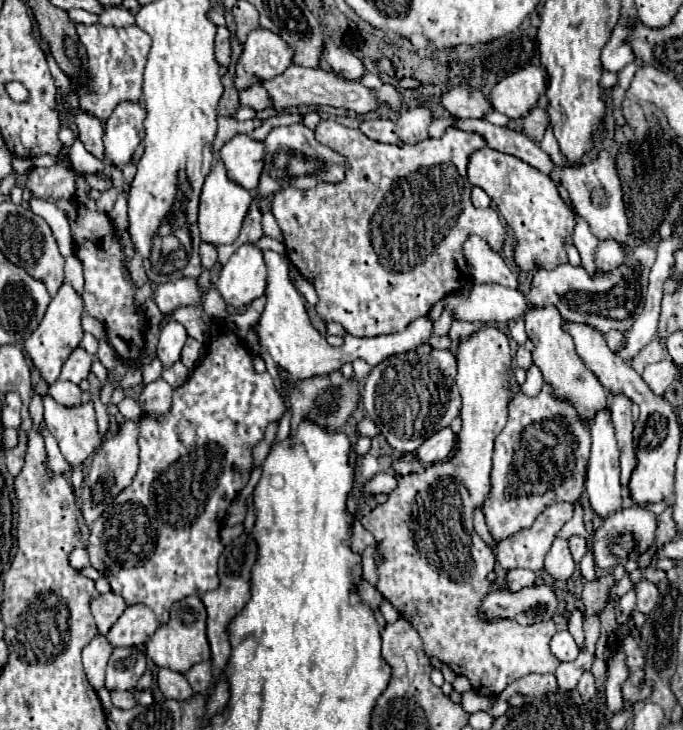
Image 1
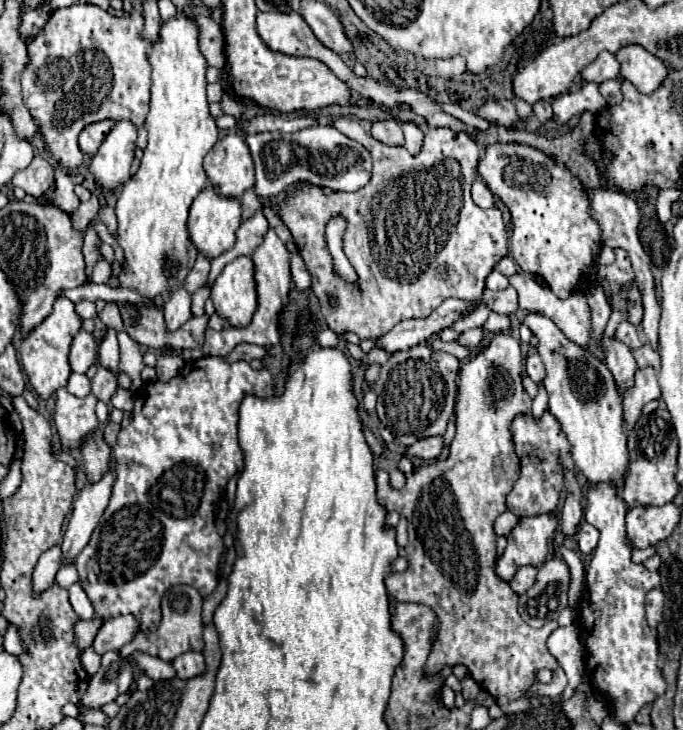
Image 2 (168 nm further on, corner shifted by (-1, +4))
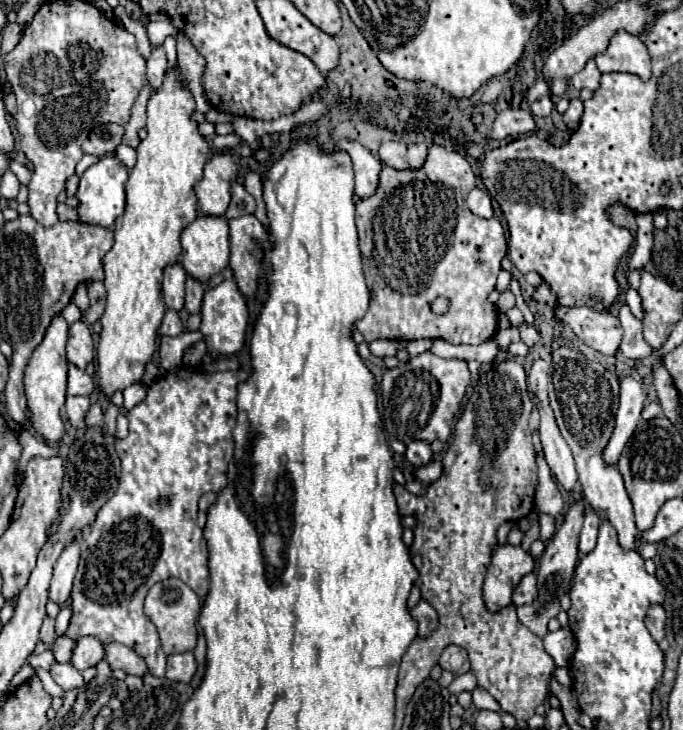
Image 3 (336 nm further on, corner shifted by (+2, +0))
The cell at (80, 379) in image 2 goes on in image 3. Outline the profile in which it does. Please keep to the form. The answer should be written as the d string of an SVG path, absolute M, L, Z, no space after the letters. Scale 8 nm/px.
M68 364L68 394L88 396L94 390L94 380L80 368Z

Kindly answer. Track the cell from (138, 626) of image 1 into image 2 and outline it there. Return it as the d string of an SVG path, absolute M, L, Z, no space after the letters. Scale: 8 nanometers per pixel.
M125 614L119 618L109 618L97 638L93 640L93 648L99 654L105 654L109 650L121 650L125 644L129 644L137 634L139 634L139 618L135 618L135 614Z

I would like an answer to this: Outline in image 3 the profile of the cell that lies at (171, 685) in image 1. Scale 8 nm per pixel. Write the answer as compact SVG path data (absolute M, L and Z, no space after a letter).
M110 642L104 646L106 654L104 660L110 664L112 670L122 670L126 674L134 674L134 676L144 676L148 674L148 668L144 664L144 660L140 656L136 656L130 648L126 648L124 644L118 642Z

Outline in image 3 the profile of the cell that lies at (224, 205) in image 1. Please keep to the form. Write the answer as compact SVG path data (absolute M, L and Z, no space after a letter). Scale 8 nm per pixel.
M198 216L192 224L188 224L182 232L182 254L180 262L194 280L208 284L208 280L222 272L228 266L228 256L230 256L230 238L228 238L228 222L226 218L214 218L214 216Z

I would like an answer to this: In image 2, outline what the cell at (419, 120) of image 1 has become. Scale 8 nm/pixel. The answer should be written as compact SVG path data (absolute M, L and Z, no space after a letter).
M407 120L403 122L403 134L405 134L405 148L409 150L409 154L417 154L423 144L423 130L413 120Z

